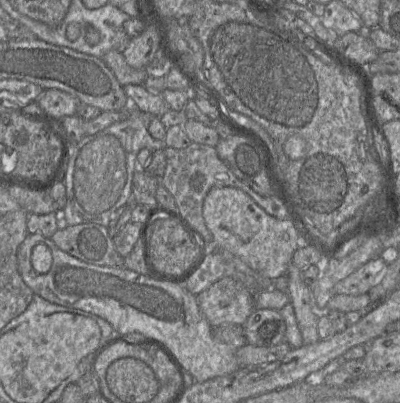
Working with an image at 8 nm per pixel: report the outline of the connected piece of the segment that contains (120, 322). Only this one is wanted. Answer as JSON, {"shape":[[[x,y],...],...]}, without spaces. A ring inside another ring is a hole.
{"shape":[[[28,233],[17,250],[17,260],[22,279],[35,294],[51,303],[93,313],[109,322],[114,332],[125,334],[136,332],[160,341],[172,352],[195,382],[229,375],[240,368],[236,357],[237,348],[213,337],[212,326],[202,314],[196,295],[190,293],[183,284],[159,281],[149,274],[142,275],[125,266],[109,267],[86,263],[61,250],[51,238],[41,234]]]}

